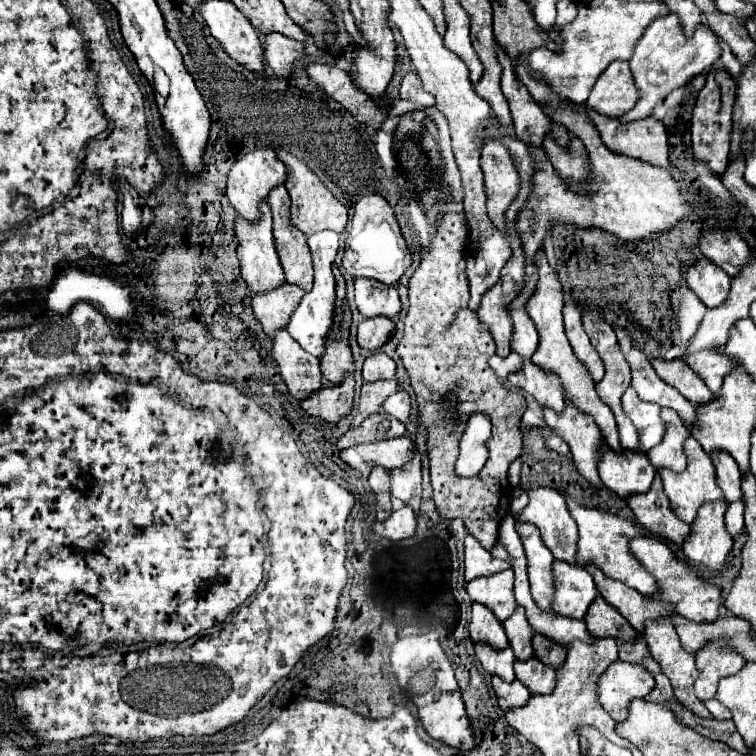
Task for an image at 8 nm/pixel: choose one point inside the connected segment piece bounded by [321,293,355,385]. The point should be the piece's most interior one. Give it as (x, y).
(337, 362)

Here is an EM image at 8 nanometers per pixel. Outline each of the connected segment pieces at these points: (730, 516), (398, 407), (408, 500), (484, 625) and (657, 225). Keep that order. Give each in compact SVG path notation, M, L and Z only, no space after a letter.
M743 501L729 503L727 513L725 513L725 525L733 537L737 533L741 533L741 529L743 529Z
M399 391L395 395L391 395L391 399L387 399L387 403L383 403L383 411L393 415L395 419L399 419L401 423L409 423L411 421L411 399L407 391Z
M415 453L411 463L405 463L399 469L393 469L391 473L391 493L405 505L409 505L415 515L419 513L421 503L421 457Z
M473 603L473 615L469 623L469 633L473 643L485 641L491 643L491 647L507 647L507 635L503 629L503 623L493 615L493 611L481 603Z
M559 107L553 109L549 117L557 119L567 127L569 133L577 135L587 153L589 153L589 171L591 171L591 183L583 187L581 191L573 189L567 179L563 179L551 165L547 153L543 147L527 147L529 155L533 157L535 171L533 171L533 191L525 205L521 207L517 215L517 231L521 237L521 247L525 253L525 277L523 277L523 289L521 293L509 303L509 315L513 321L513 337L511 337L511 349L517 351L523 359L531 359L531 355L537 349L537 329L531 321L531 317L525 311L525 303L529 295L535 291L537 283L537 271L533 265L533 257L543 245L545 233L555 223L575 225L575 227L597 227L603 231L609 231L611 235L623 239L623 241L637 241L637 239L651 239L657 233L669 231L675 223L683 219L691 211L691 207L683 201L681 191L677 189L673 177L663 167L655 167L651 163L645 163L641 159L633 159L627 155L619 155L613 151L607 151L605 143L601 141L601 135L597 127L591 123L591 119L571 107Z

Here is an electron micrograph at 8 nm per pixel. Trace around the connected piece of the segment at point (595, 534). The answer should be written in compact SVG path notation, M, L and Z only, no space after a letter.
M565 497L569 503L569 511L573 515L573 519L579 525L579 549L577 549L577 565L587 565L587 563L595 563L607 577L623 581L625 585L637 589L641 595L653 595L655 591L659 591L655 577L641 567L641 563L633 557L631 549L629 549L629 541L633 537L641 537L645 535L643 529L627 519L621 519L613 513L603 513L603 511L595 511L595 509L587 509L581 507L579 503L571 501L569 497Z

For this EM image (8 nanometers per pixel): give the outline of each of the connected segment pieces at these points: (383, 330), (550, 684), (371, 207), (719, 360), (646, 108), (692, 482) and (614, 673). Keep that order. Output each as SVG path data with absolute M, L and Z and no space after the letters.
M371 317L359 325L357 341L363 349L375 351L381 345L385 345L389 341L389 335L393 337L393 333L395 333L395 323L389 317Z
M535 655L527 661L515 661L517 679L527 685L531 693L551 693L555 687L555 669L543 665Z
M365 195L355 205L355 215L351 221L351 231L345 241L343 267L353 277L367 277L381 281L385 285L395 285L405 269L411 265L411 253L399 231L393 207L381 195Z
M697 351L697 353L691 353L691 355L685 355L683 361L705 381L705 385L717 393L721 383L723 383L723 377L731 371L733 363L717 353L717 351Z
M669 13L661 19L655 19L647 27L641 41L637 43L635 53L629 61L633 77L635 77L635 85L641 93L641 99L621 119L623 121L637 121L637 119L649 117L659 101L663 101L673 89L683 87L695 75L707 71L719 57L721 57L721 47L719 47L717 35L707 25L703 25L703 23L697 25L695 33L691 37L687 37L681 21L675 13Z
M687 437L685 445L685 455L687 455L687 469L681 471L681 473L675 473L671 469L661 469L659 475L663 479L663 487L665 487L665 495L669 497L669 503L671 503L671 509L675 511L675 515L685 521L685 523L693 523L695 517L697 517L697 511L699 507L705 503L705 501L717 501L717 499L723 499L723 491L717 487L715 483L715 467L709 459L709 455L703 451L703 447L699 447L699 443L693 439L693 437Z
M615 661L599 677L597 687L601 707L617 723L621 723L631 705L631 699L645 697L651 691L651 687L655 687L655 679L651 673L647 673L647 669L639 665Z

